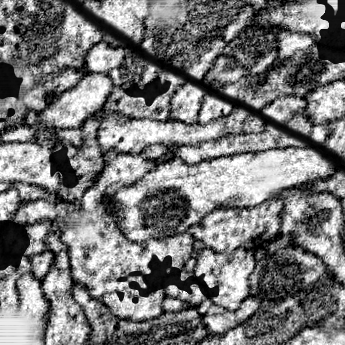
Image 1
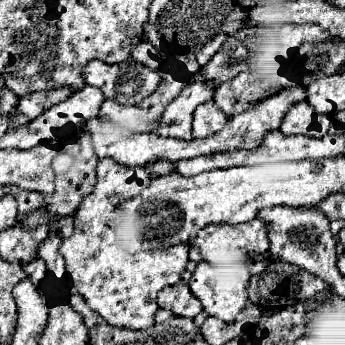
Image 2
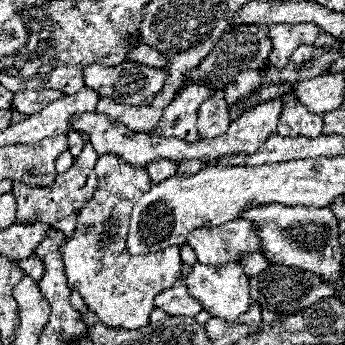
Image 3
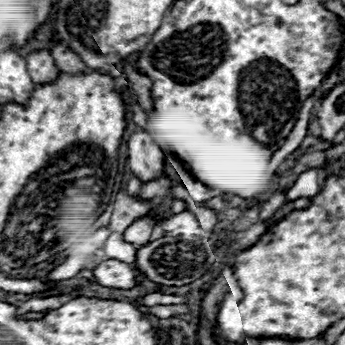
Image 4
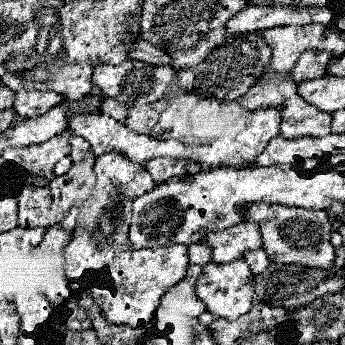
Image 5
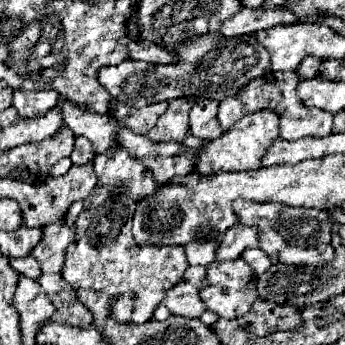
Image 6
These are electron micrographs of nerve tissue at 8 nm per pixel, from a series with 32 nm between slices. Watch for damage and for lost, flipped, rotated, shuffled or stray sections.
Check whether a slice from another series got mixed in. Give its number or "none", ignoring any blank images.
4

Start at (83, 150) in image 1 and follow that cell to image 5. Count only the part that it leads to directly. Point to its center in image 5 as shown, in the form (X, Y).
(39, 207)

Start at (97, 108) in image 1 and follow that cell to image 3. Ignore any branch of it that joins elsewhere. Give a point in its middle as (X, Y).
(56, 120)

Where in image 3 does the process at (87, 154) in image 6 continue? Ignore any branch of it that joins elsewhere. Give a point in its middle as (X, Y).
(76, 142)

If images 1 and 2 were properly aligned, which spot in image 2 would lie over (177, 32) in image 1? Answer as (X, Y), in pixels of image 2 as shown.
(181, 24)

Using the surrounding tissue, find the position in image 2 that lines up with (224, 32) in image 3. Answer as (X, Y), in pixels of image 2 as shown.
(226, 38)

